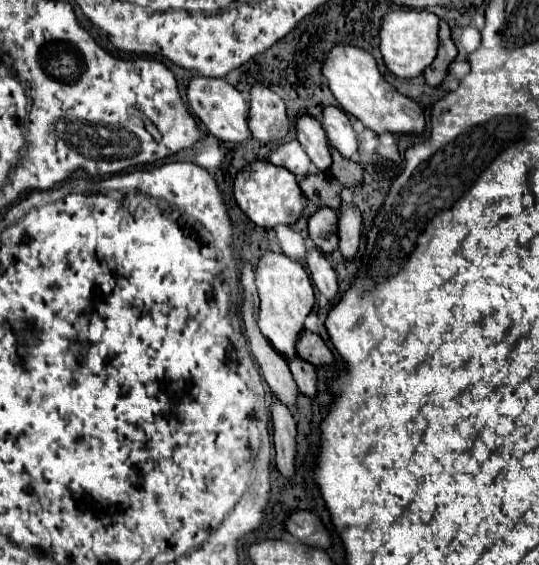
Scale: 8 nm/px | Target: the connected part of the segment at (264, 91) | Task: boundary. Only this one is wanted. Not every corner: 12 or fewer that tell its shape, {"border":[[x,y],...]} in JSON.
{"border":[[264,85],[250,91],[250,131],[280,143],[290,131],[284,101]]}

